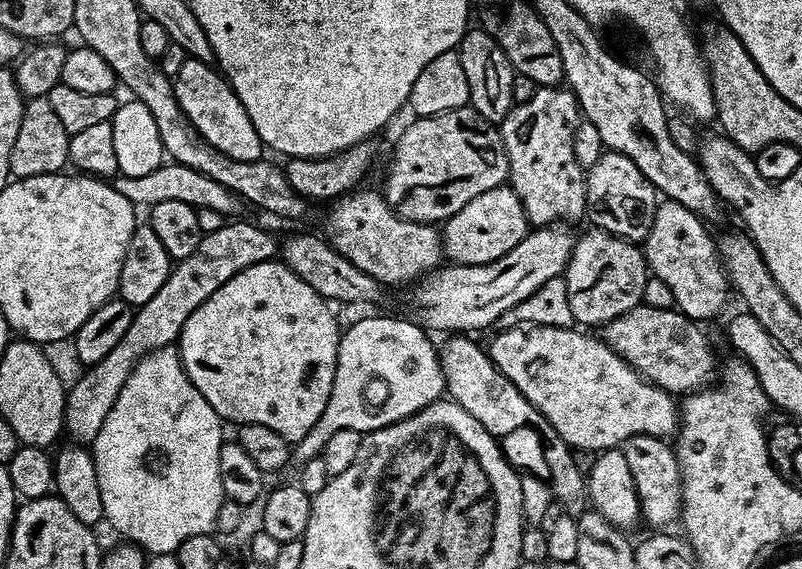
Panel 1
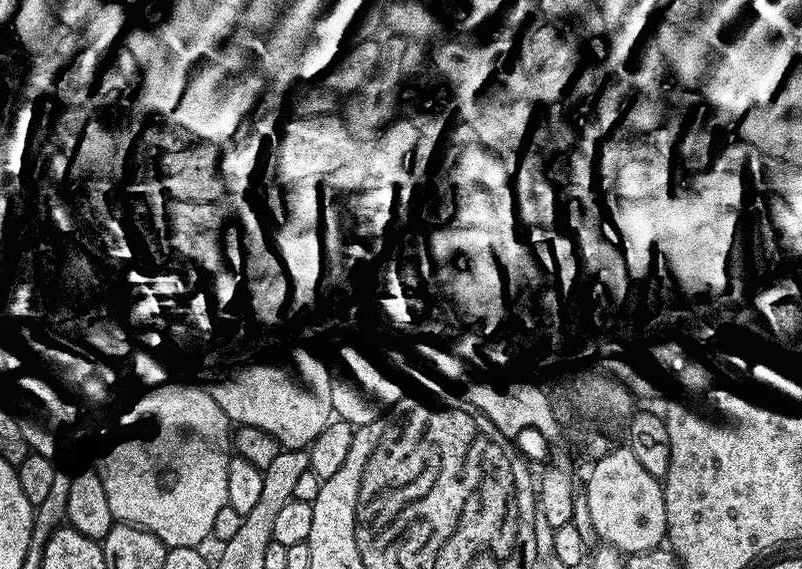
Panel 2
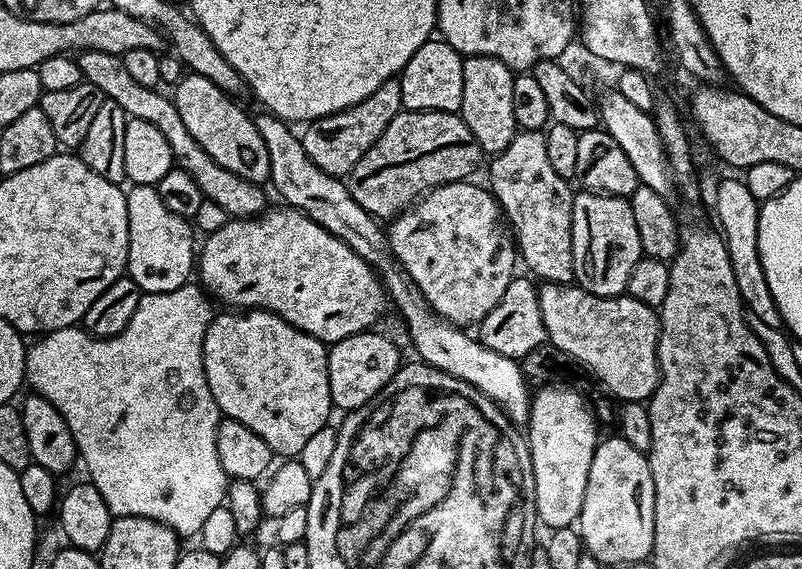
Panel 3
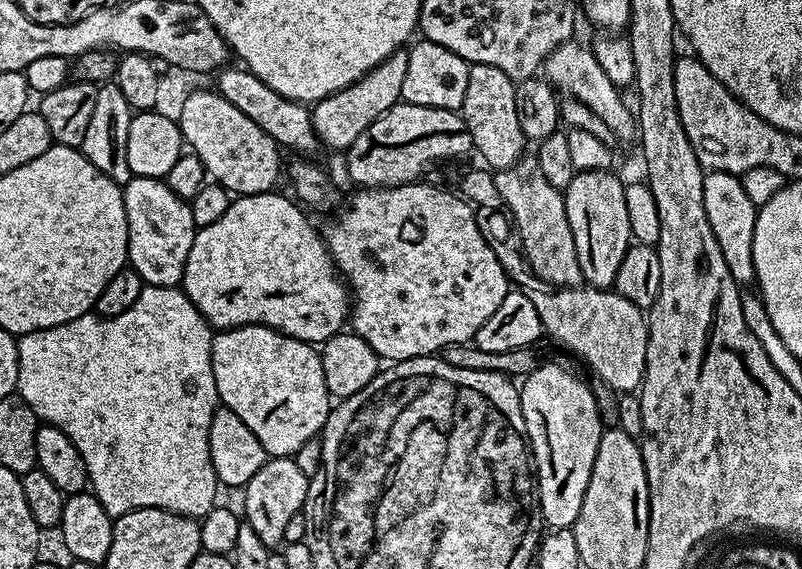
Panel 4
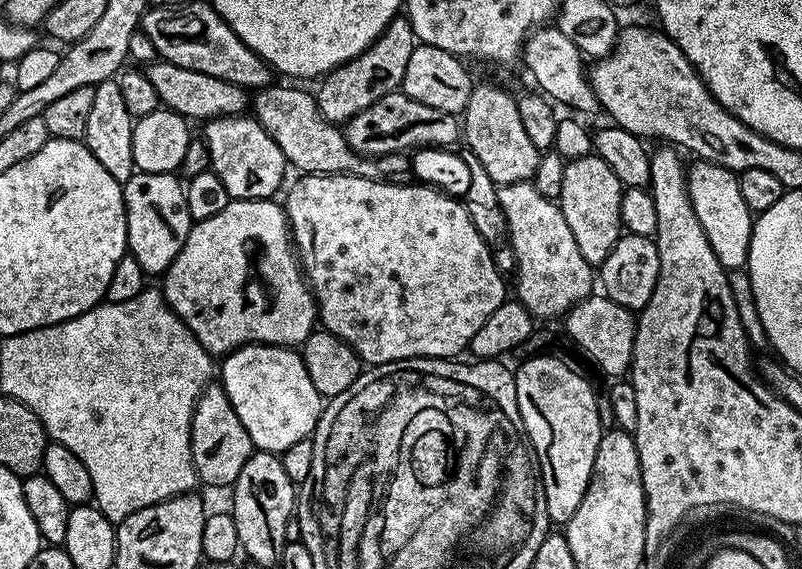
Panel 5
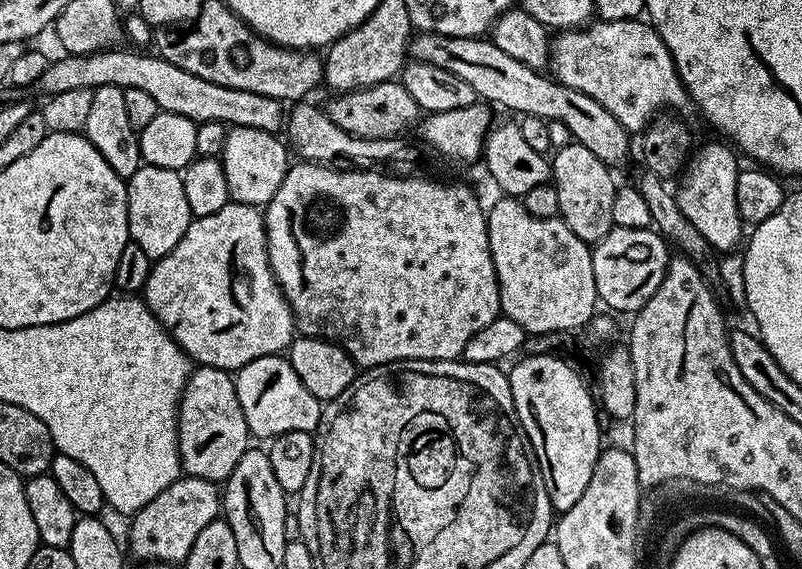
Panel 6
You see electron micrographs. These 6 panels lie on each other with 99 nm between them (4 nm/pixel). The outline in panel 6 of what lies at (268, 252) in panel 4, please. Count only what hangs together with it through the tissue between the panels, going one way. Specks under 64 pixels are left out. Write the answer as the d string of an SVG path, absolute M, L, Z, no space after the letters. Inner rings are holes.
M229 202L226 206L222 206L222 210L218 210L214 214L195 217L190 227L186 230L186 234L182 234L182 239L178 241L178 246L174 246L174 250L170 250L170 254L166 254L161 260L153 263L142 293L142 299L154 314L154 318L158 318L158 322L172 333L180 349L188 355L189 361L206 368L238 370L263 356L274 356L283 353L288 345L292 343L296 332L296 321L292 318L290 306L286 302L283 292L280 291L279 284L276 283L272 267L268 261L264 213L255 204Z

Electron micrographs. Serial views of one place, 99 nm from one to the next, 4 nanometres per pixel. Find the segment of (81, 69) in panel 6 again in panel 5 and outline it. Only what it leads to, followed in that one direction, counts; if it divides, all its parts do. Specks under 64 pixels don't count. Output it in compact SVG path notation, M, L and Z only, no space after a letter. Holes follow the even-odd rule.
M159 59L147 65L146 75L150 86L158 90L161 105L189 121L207 122L220 116L243 116L249 111L249 89L214 78L214 74L198 74L198 70L186 70L186 66L174 66L169 60Z

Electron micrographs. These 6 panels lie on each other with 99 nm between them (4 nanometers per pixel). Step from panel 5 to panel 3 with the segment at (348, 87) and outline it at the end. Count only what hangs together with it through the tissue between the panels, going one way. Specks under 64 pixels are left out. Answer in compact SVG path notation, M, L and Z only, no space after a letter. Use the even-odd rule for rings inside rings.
M393 78L382 82L382 86L378 86L378 90L370 94L370 98L362 98L362 102L346 110L311 121L305 127L308 129L302 132L306 154L310 156L314 165L326 174L347 178L354 170L354 166L358 166L358 158L362 158L362 154L366 154L366 150L370 150L370 146L378 142L386 126L394 122L394 118L403 108L402 86L399 79Z

